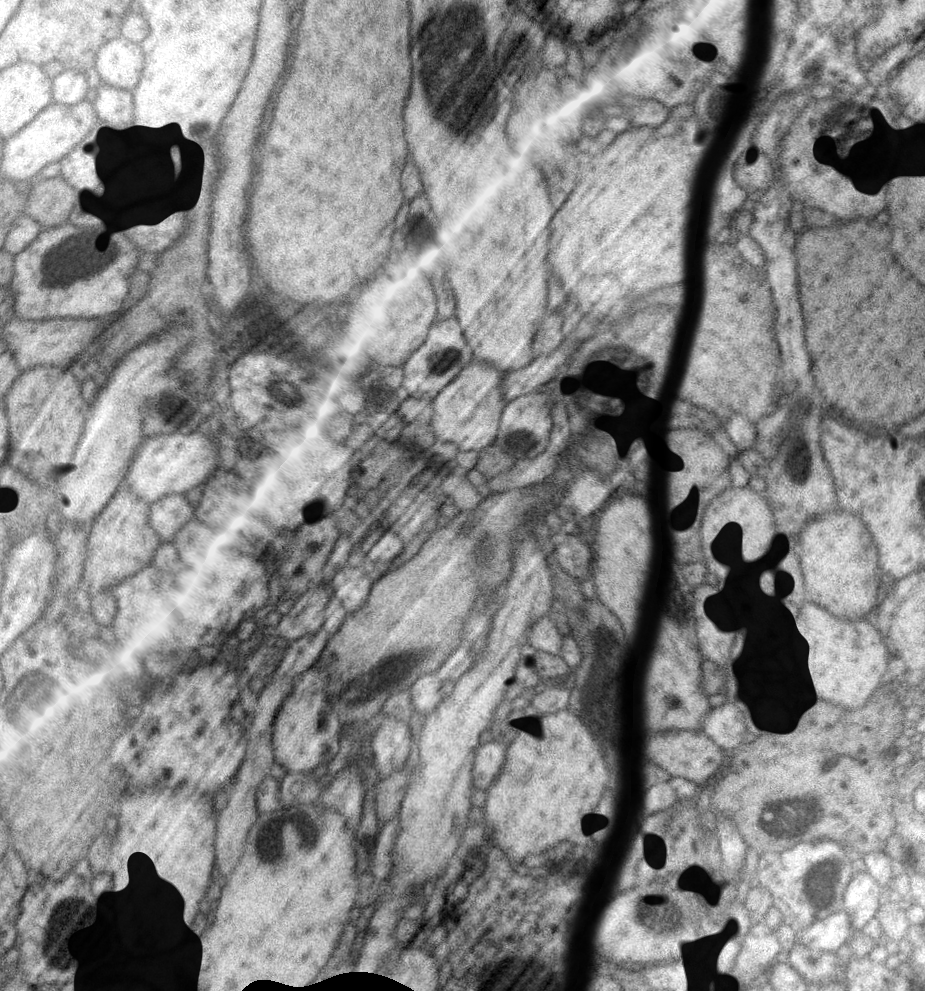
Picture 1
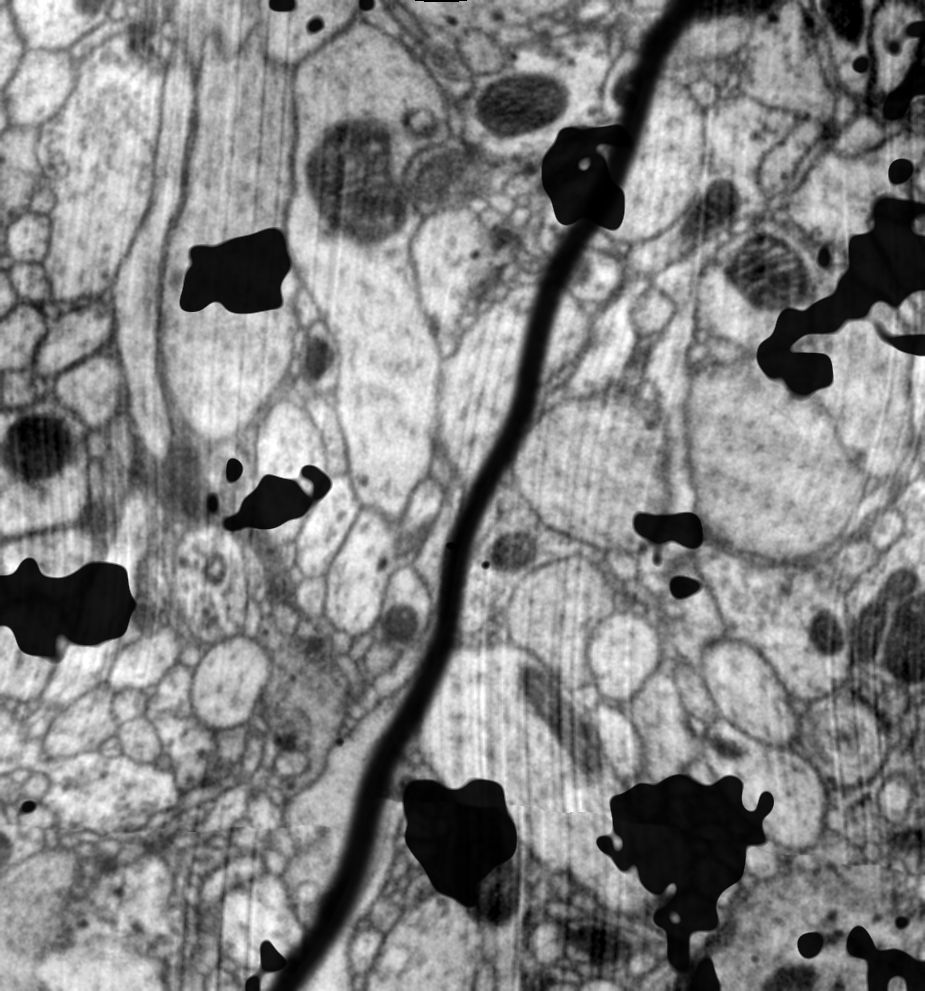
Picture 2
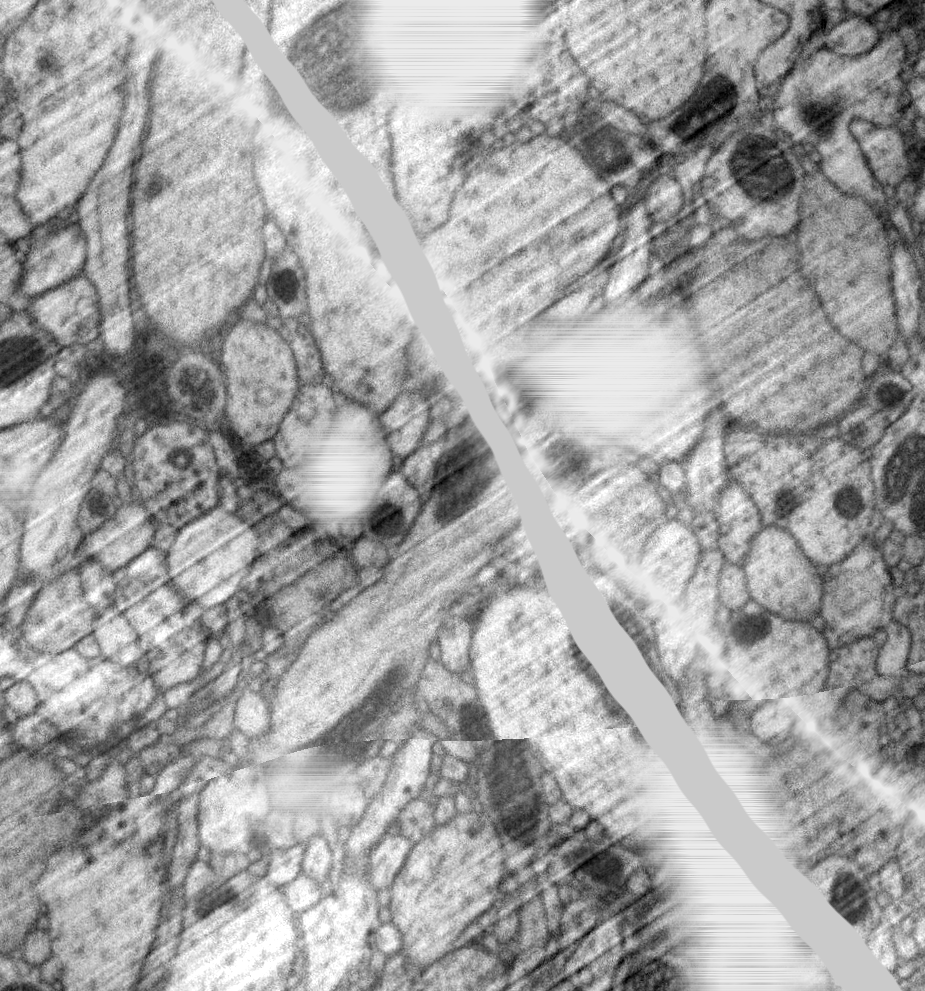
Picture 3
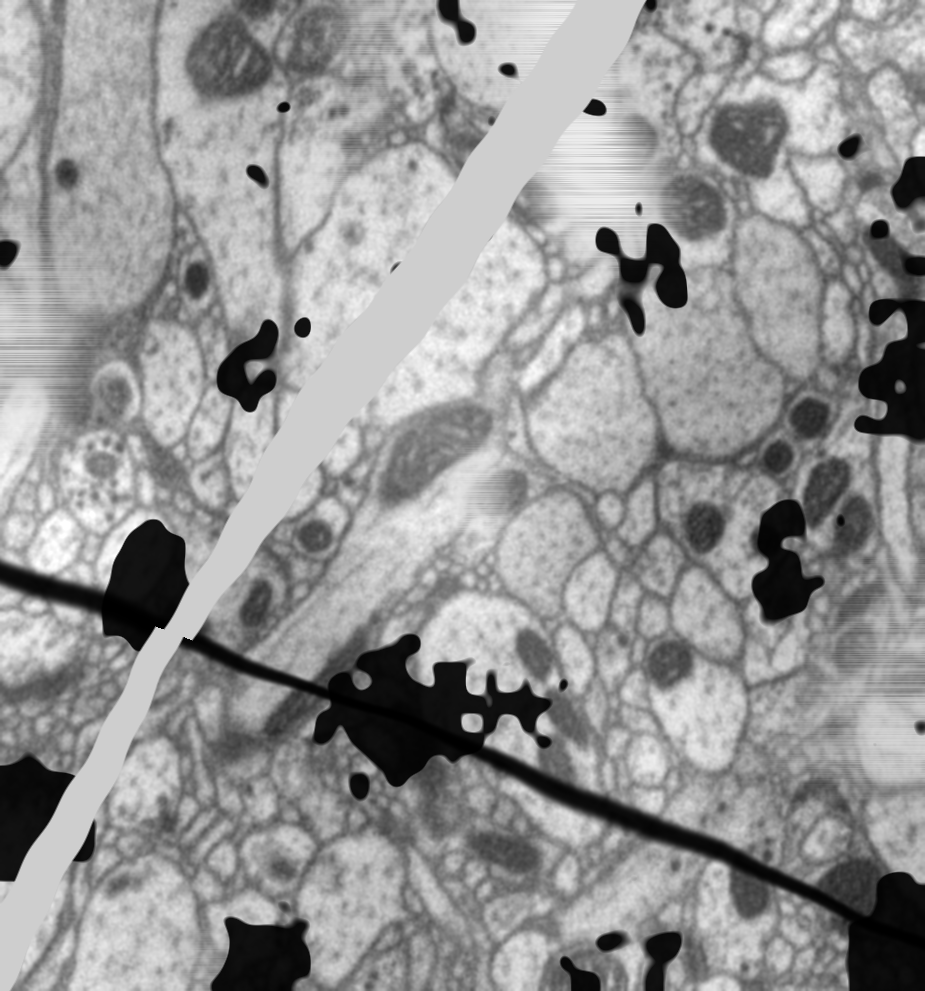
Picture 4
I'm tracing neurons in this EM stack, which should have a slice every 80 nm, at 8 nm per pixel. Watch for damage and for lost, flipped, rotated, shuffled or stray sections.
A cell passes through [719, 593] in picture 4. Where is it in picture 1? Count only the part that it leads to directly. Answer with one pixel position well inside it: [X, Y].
[839, 568]

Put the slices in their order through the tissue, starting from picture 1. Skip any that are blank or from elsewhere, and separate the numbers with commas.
1, 2, 3, 4

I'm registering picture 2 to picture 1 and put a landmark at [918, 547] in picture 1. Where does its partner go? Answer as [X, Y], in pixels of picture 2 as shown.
[816, 670]

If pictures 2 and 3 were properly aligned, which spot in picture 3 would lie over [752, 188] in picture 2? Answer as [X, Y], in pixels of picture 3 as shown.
[745, 81]

